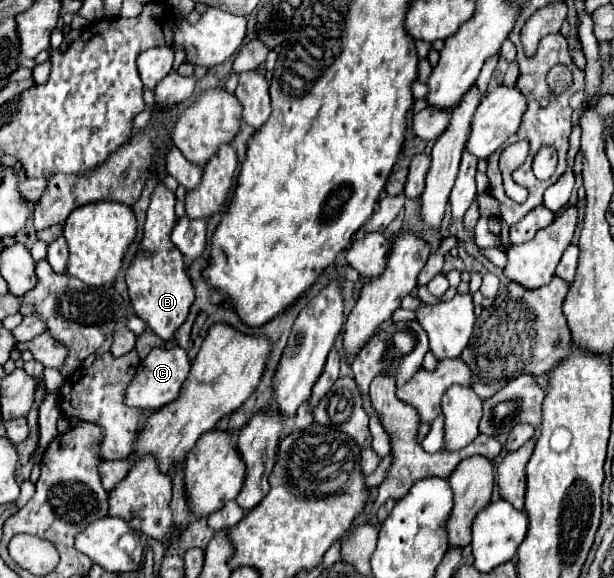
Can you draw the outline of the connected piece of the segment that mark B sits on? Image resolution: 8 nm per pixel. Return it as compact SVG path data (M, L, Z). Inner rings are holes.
M163 183L155 187L151 193L151 203L147 209L147 219L143 227L143 239L139 243L137 255L127 267L127 289L129 299L135 315L147 323L147 327L161 337L163 341L169 341L173 333L181 327L181 323L187 319L189 307L195 299L193 285L185 273L185 263L181 251L171 241L171 229L177 221L175 217L175 193L167 189Z

